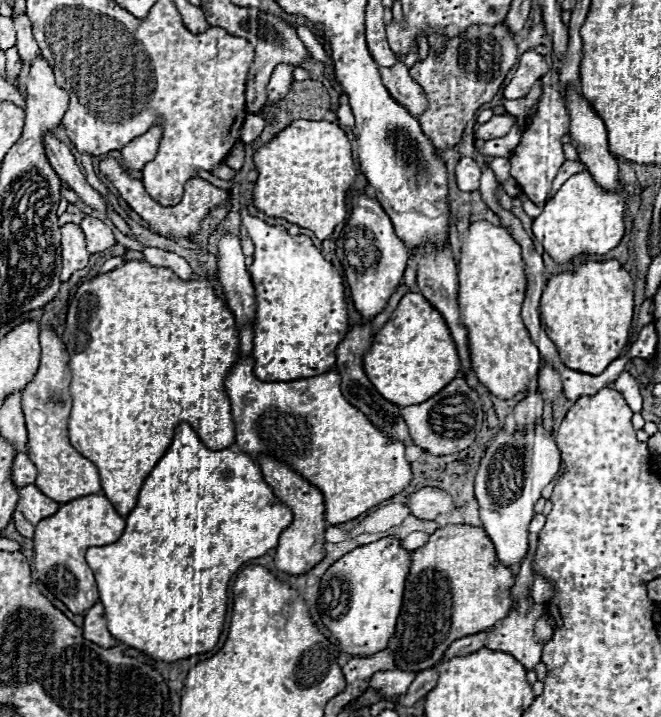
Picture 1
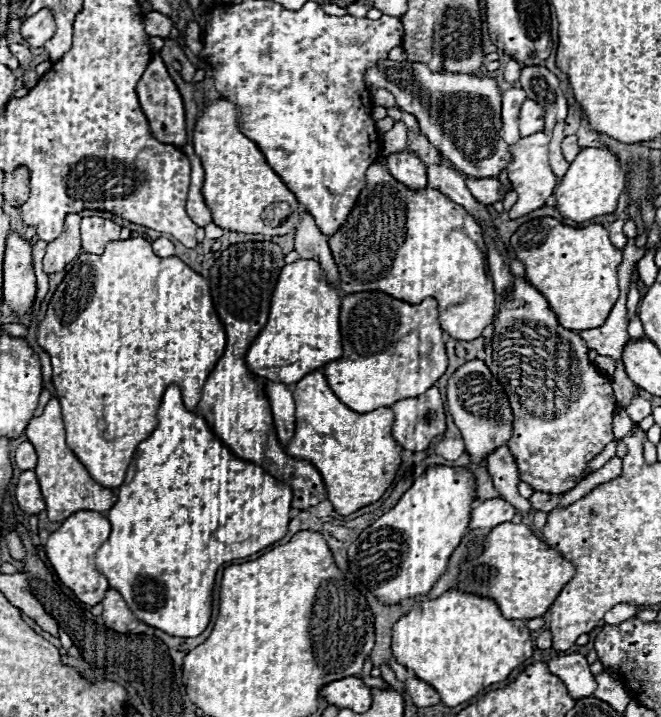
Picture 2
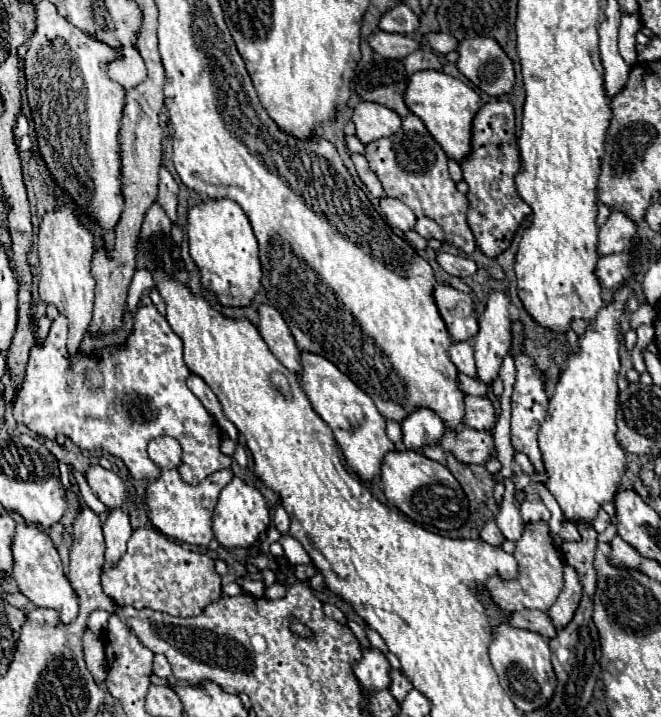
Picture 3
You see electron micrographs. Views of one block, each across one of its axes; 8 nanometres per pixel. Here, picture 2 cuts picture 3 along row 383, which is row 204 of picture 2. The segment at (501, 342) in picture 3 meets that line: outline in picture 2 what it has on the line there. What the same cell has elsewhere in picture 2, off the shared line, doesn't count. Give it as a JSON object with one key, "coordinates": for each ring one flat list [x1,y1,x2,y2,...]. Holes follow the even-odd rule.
{"coordinates":[[476,178,476,180,466,180,472,196,484,204,484,206,492,206,494,202,500,202,506,194,506,190,502,188,502,184,496,178]]}

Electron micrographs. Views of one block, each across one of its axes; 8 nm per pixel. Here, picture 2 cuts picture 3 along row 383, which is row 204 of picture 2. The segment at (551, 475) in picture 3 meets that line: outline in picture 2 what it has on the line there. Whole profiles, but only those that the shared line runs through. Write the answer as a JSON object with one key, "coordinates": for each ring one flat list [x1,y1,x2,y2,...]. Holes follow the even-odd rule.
{"coordinates":[[582,148,554,190,558,202,556,208,562,216,574,222,588,222,592,218,612,214,618,204,618,196,622,194,624,180,626,174,616,154,612,154,608,148]]}

